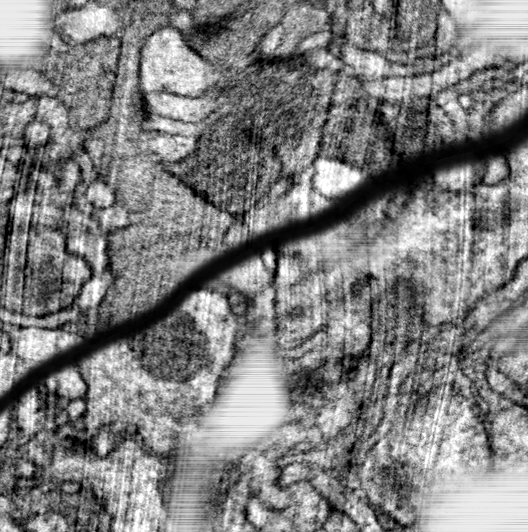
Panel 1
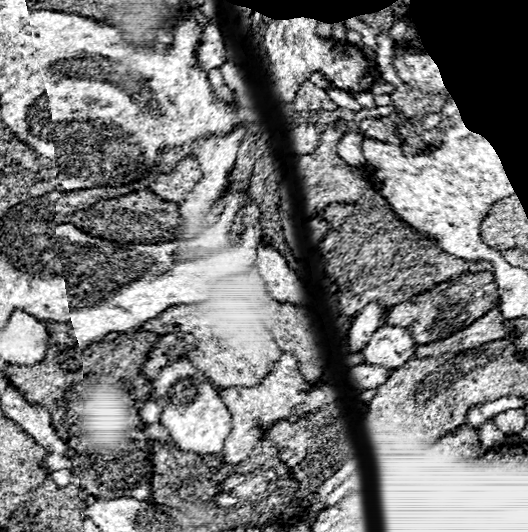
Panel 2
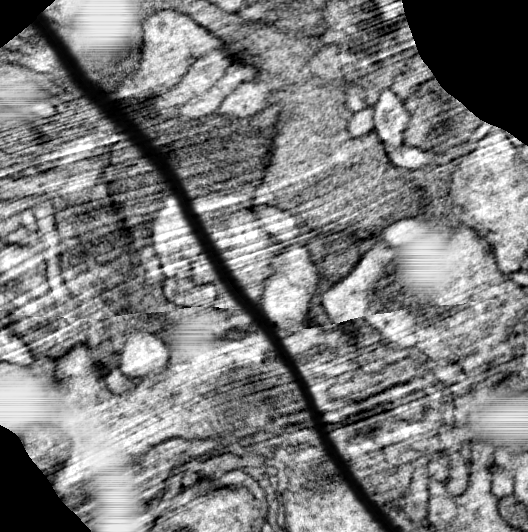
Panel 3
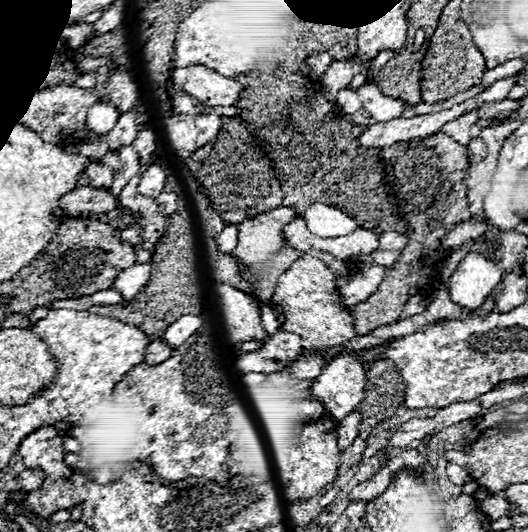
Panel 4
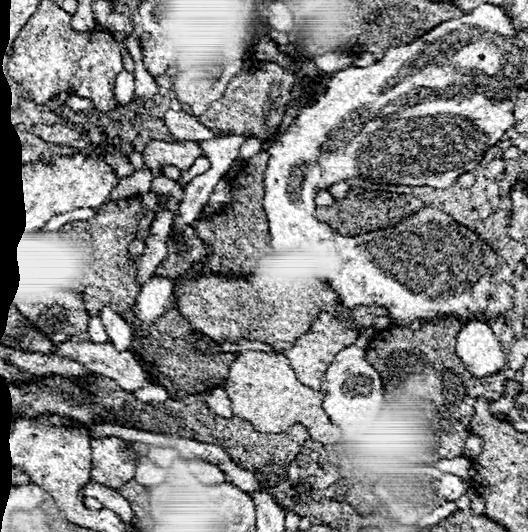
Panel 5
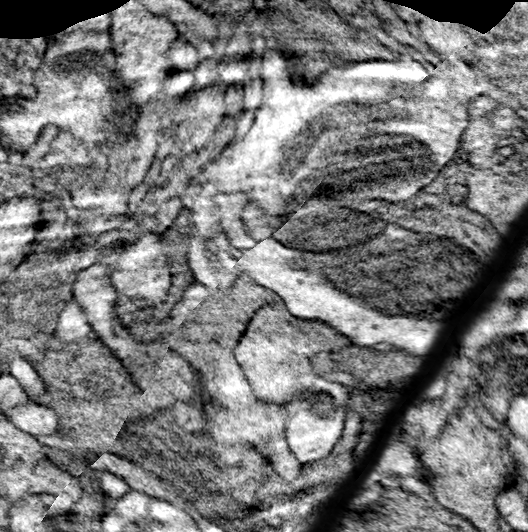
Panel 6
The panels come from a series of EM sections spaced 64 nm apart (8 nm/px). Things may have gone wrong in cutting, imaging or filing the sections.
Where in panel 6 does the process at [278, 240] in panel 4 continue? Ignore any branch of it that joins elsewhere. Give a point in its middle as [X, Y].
[219, 321]

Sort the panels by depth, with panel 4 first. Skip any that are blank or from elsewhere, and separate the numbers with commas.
4, 1, 3, 2, 6, 5

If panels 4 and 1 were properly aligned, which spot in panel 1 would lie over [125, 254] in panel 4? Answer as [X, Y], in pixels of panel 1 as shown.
[81, 267]

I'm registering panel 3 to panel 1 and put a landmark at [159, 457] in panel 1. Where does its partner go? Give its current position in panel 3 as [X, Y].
[515, 368]

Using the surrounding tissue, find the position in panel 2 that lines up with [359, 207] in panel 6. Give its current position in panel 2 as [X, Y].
[99, 199]

